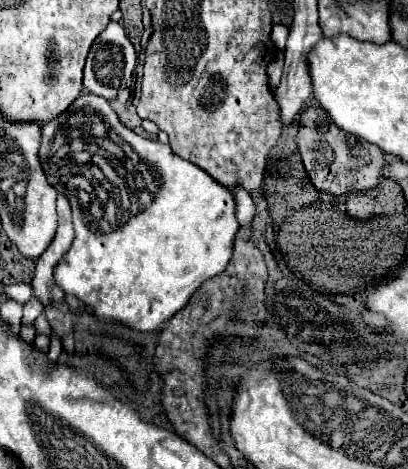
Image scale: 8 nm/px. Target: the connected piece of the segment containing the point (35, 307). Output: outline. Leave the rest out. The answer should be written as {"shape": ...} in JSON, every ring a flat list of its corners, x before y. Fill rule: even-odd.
{"shape":[[30,298,30,302,24,306,24,316,22,316,22,322,24,324,34,324,36,320,36,312,40,312,40,302,34,298]]}

